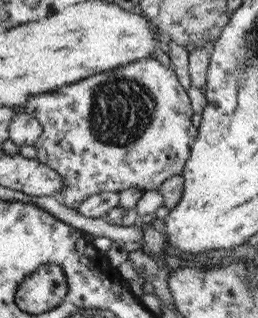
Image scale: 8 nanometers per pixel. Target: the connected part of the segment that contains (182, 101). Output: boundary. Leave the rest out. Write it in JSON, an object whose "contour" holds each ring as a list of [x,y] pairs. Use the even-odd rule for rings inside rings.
{"contour":[[[147,56],[139,59],[139,61],[132,61],[100,74],[90,75],[81,81],[64,85],[49,93],[45,91],[39,95],[32,95],[25,105],[25,113],[32,115],[42,127],[41,135],[33,145],[38,153],[37,160],[57,171],[64,179],[64,188],[55,195],[55,199],[75,211],[76,205],[86,197],[101,192],[122,192],[129,189],[129,187],[137,187],[143,191],[157,190],[163,185],[164,181],[171,179],[171,176],[182,175],[183,168],[191,153],[191,146],[198,134],[197,127],[191,123],[191,115],[193,115],[194,111],[187,90],[177,80],[174,68],[163,65],[155,56]]]}

